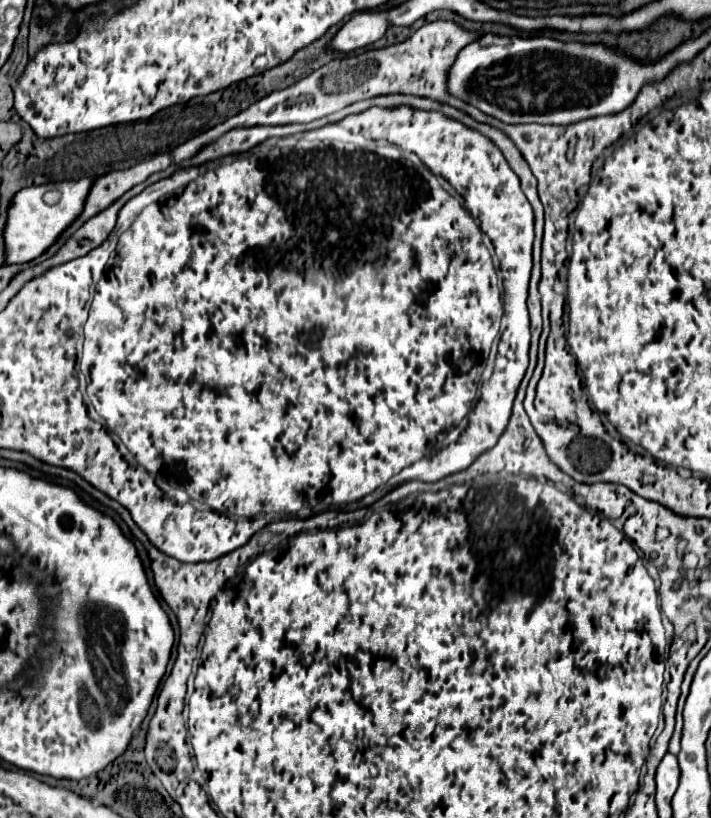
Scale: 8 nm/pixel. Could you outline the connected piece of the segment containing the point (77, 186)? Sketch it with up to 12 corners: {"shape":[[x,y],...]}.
{"shape":[[94,178],[12,198],[4,262],[40,256],[82,212]]}

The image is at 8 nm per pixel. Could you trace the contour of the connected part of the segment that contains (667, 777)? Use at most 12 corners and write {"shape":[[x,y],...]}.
{"shape":[[666,754],[656,770],[656,792],[676,792],[680,768]]}

